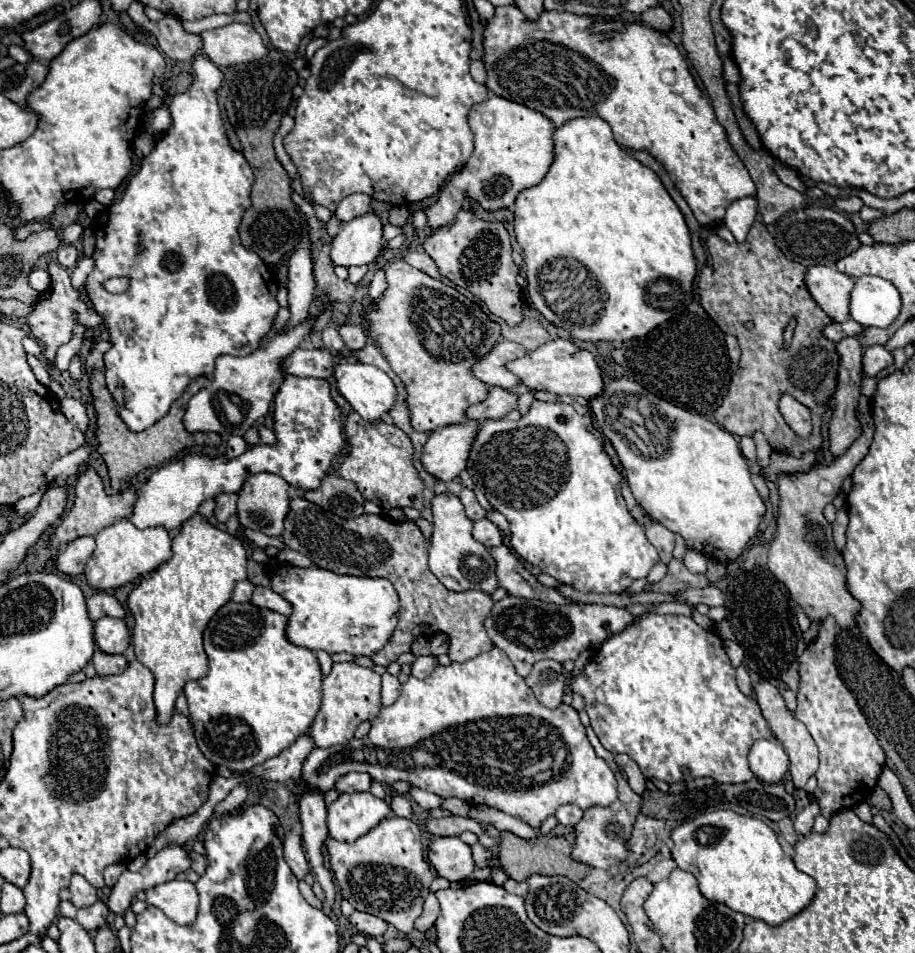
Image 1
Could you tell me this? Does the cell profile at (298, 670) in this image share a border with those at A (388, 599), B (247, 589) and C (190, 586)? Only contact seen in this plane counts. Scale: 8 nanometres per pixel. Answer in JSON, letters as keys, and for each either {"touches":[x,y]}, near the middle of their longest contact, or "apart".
{"A":{"touches":[293,642]},"B":{"touches":[239,602]},"C":{"touches":[203,646]}}

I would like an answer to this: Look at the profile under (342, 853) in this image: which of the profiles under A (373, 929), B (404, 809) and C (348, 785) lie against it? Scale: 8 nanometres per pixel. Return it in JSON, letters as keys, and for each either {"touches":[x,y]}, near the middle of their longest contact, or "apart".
{"A":{"touches":[375,916]},"B":{"touches":[401,816]},"C":"apart"}

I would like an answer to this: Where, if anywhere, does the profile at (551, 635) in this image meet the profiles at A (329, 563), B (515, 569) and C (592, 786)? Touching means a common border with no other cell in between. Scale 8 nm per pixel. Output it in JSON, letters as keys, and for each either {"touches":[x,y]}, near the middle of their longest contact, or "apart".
{"A":{"touches":[485,628]},"B":{"touches":[540,600]},"C":{"touches":[510,660]}}

